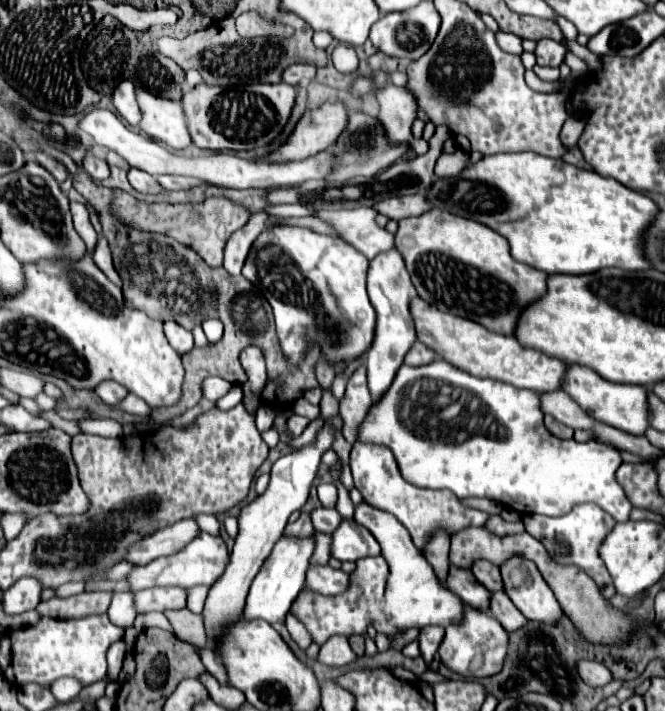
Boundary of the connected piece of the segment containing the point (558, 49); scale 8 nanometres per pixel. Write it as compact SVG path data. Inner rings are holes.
M540 40L534 54L536 54L538 66L558 68L558 66L564 62L566 48L564 48L560 42L554 42L554 40Z

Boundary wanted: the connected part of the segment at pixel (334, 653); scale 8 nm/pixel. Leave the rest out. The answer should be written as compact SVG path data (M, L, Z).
M332 636L330 642L324 642L318 654L318 660L328 666L344 666L352 662L356 654L352 652L346 636Z

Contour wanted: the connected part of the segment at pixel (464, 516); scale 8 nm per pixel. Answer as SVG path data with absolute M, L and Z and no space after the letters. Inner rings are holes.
M356 442L350 454L350 468L352 468L354 484L362 492L364 500L378 510L386 510L394 514L406 526L414 544L420 550L426 544L428 534L436 528L446 528L452 534L462 526L484 526L488 520L486 512L462 506L460 500L454 498L454 494L450 494L448 490L430 490L430 488L418 488L408 484L396 466L396 458L392 450L386 446Z

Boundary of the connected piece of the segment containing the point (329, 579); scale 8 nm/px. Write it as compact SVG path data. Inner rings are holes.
M330 566L308 568L306 586L322 596L338 596L350 588L350 576Z

